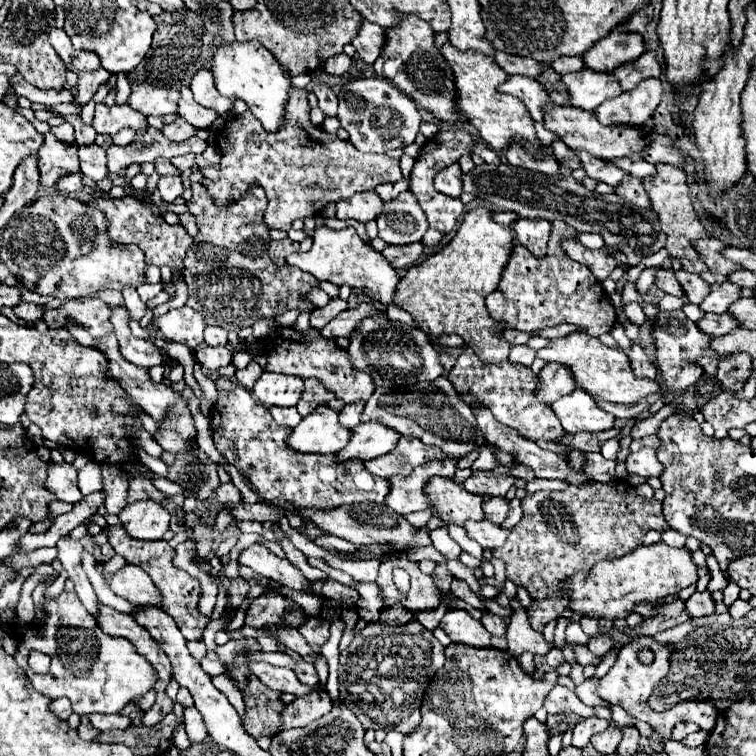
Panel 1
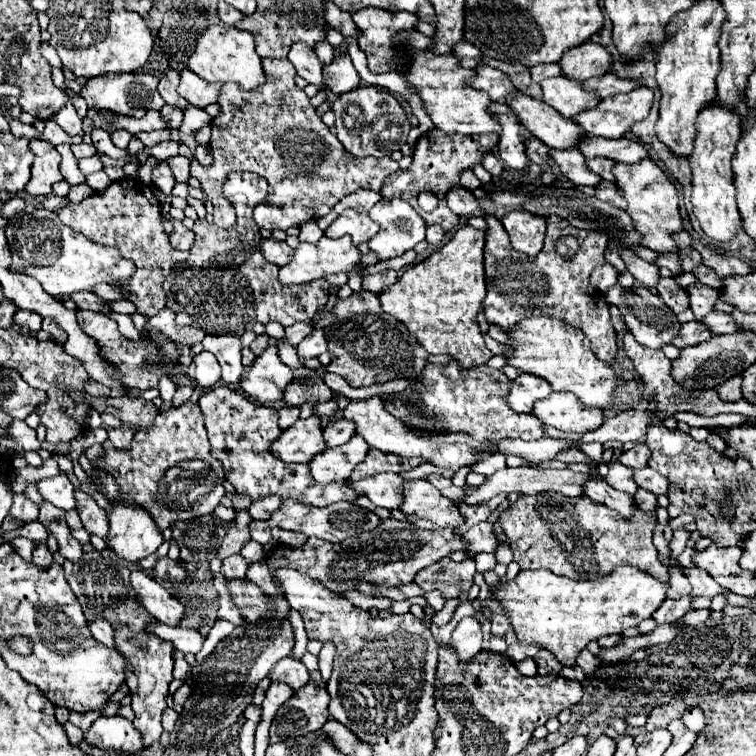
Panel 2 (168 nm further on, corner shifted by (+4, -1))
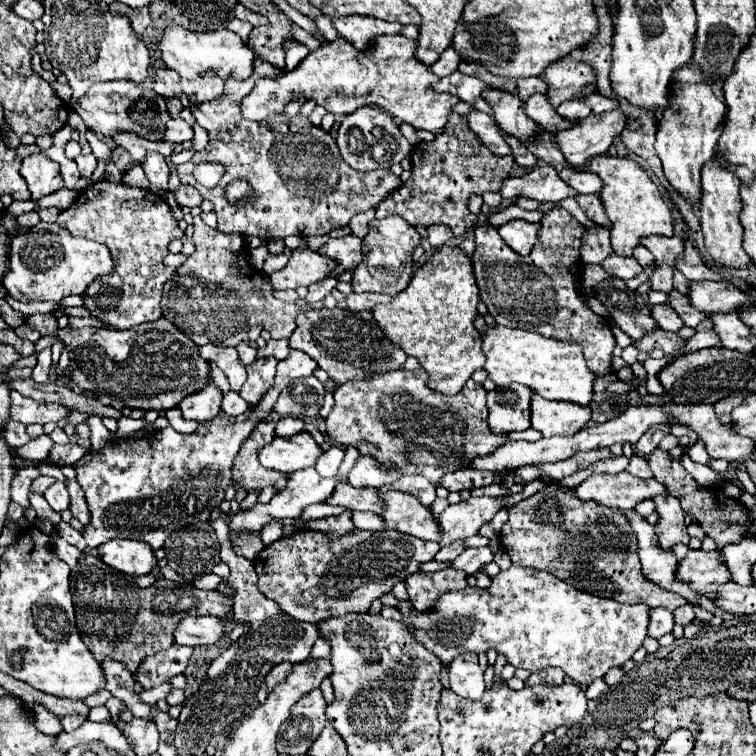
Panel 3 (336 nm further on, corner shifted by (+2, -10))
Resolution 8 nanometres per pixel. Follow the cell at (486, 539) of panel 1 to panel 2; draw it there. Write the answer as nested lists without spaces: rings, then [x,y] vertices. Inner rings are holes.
[[[385,518],[385,520],[381,520],[381,524],[375,530],[367,530],[359,536],[351,536],[337,544],[323,542],[319,538],[307,538],[307,542],[299,548],[287,546],[287,544],[275,544],[267,552],[265,562],[269,566],[269,572],[273,576],[277,590],[281,594],[283,594],[283,588],[279,586],[279,582],[275,578],[277,568],[291,568],[301,574],[307,574],[313,580],[319,580],[327,590],[331,590],[339,596],[345,596],[351,590],[357,592],[359,582],[371,582],[371,584],[385,586],[385,588],[397,588],[397,586],[409,584],[409,582],[413,582],[413,576],[419,570],[439,562],[441,558],[445,558],[457,550],[465,550],[465,542],[461,540],[461,536],[457,536],[453,532],[453,528],[421,530],[421,528],[413,526],[411,522],[399,522],[393,518]]]

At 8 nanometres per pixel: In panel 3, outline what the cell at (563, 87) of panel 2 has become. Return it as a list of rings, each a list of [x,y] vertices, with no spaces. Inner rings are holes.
[[[533,95],[527,99],[527,107],[525,107],[525,113],[537,121],[545,131],[549,133],[555,133],[555,129],[565,129],[565,127],[571,127],[575,121],[569,121],[569,119],[563,119],[555,107],[551,105],[549,97],[547,95]]]

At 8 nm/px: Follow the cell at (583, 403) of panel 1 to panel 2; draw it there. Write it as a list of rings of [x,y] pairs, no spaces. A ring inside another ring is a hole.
[[[551,392],[547,398],[535,402],[535,418],[543,424],[551,424],[561,432],[585,434],[597,430],[603,422],[603,410],[597,406],[583,406],[575,394]]]

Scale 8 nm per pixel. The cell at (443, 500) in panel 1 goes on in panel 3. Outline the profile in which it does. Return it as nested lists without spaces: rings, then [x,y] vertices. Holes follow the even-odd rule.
[[[387,491],[381,495],[387,509],[383,511],[385,529],[397,529],[407,535],[415,535],[425,541],[441,541],[441,527],[431,507],[421,505],[421,501],[403,491]]]

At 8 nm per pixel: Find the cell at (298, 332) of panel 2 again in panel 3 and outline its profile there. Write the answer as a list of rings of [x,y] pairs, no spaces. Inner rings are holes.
[[[269,339],[265,349],[257,351],[257,357],[277,357],[277,359],[285,359],[291,353],[289,347],[289,339]]]

